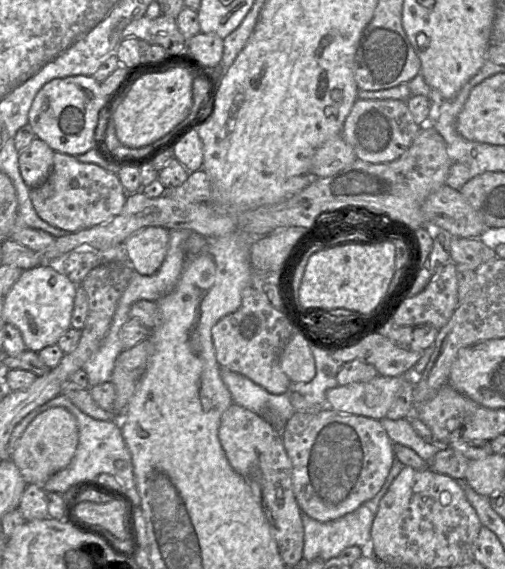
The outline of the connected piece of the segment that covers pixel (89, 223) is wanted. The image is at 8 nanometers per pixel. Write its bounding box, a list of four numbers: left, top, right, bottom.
[30,152,127,233]

